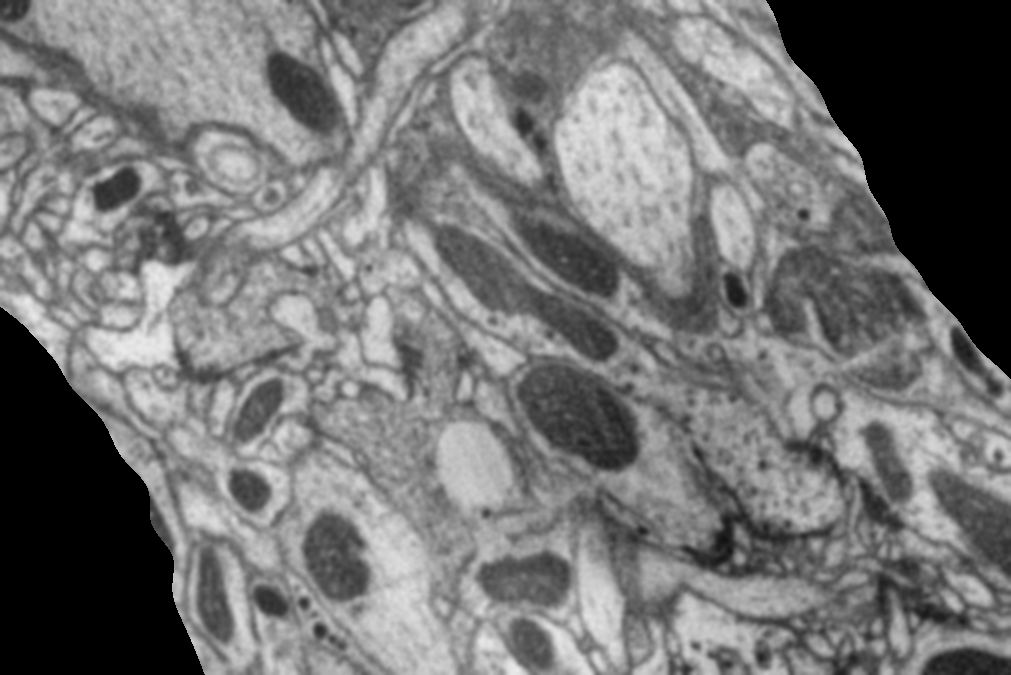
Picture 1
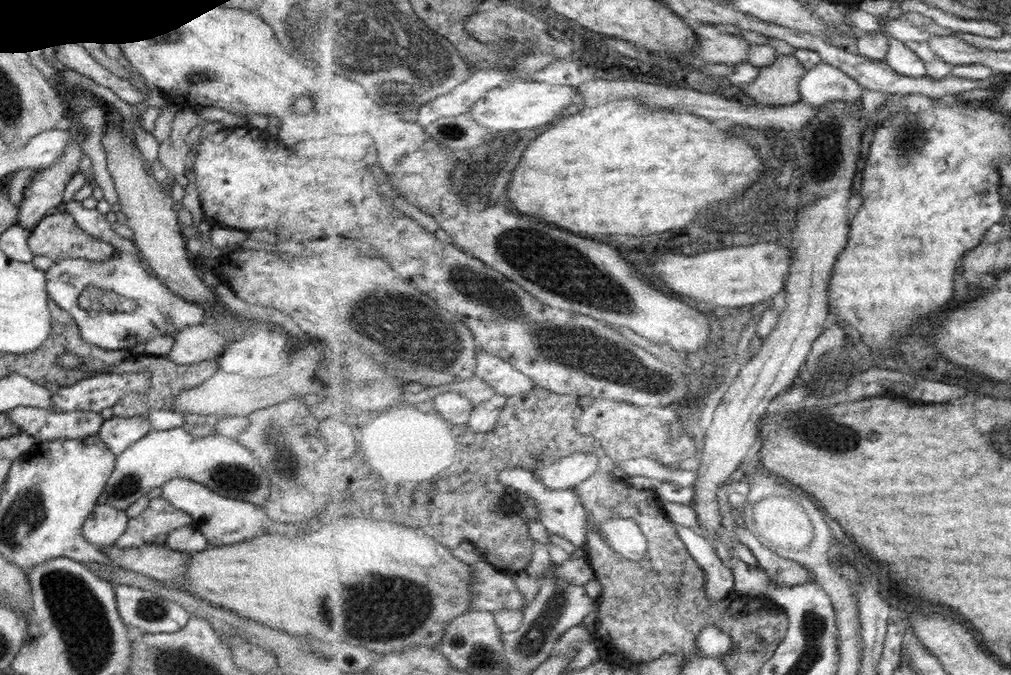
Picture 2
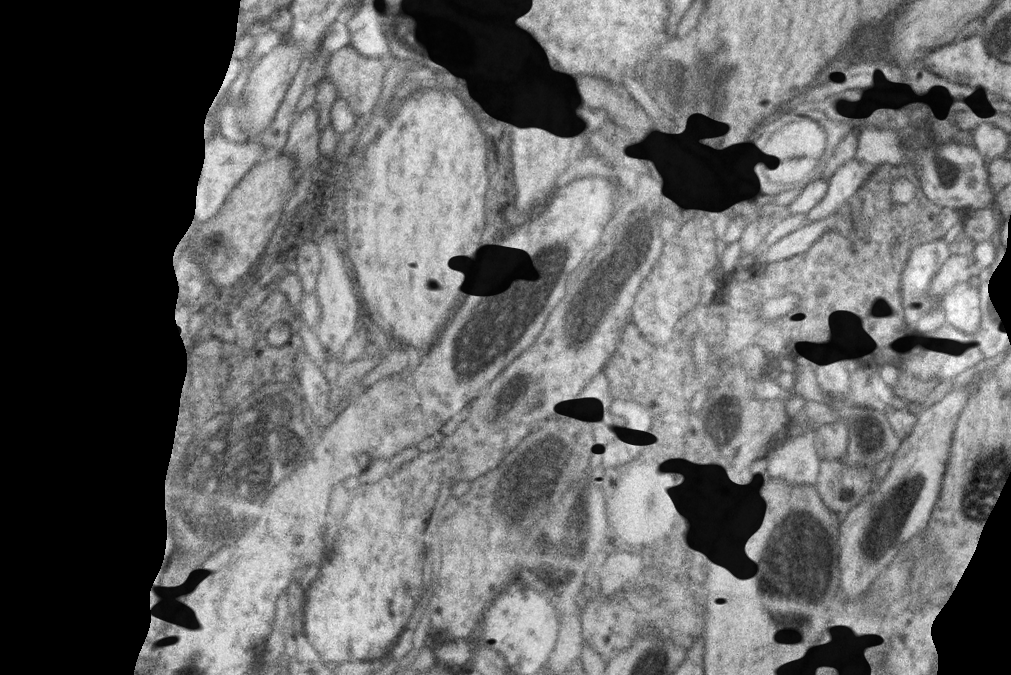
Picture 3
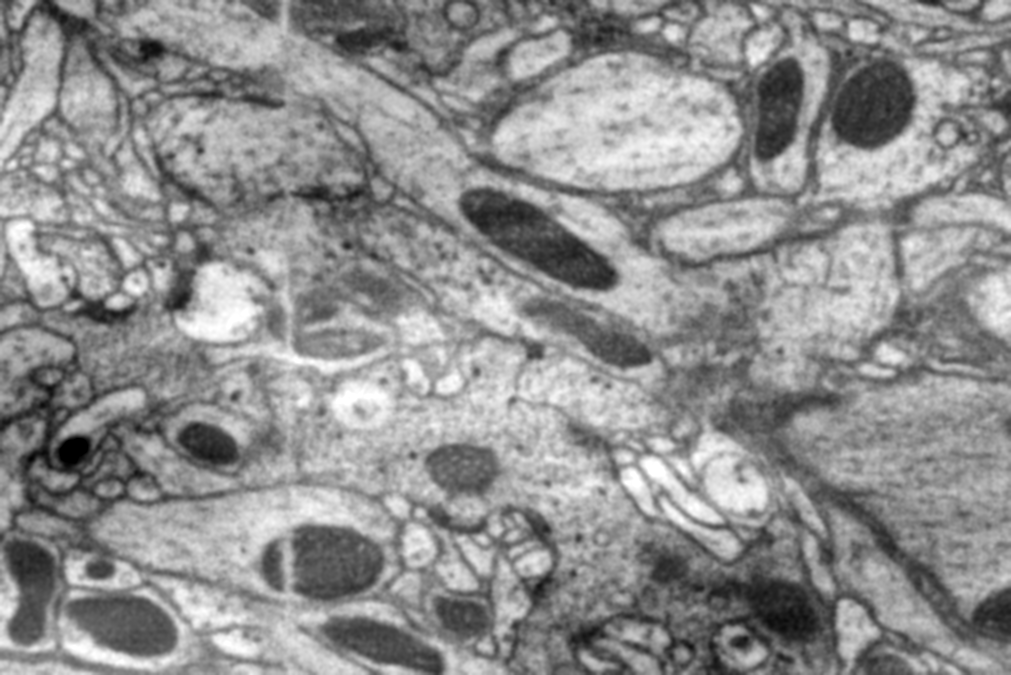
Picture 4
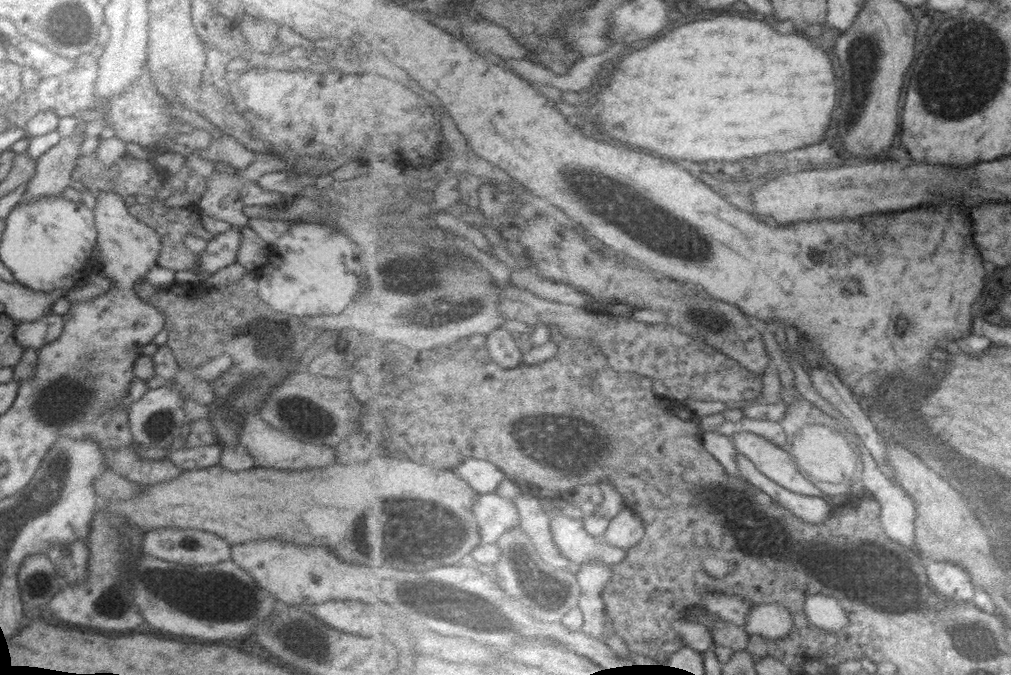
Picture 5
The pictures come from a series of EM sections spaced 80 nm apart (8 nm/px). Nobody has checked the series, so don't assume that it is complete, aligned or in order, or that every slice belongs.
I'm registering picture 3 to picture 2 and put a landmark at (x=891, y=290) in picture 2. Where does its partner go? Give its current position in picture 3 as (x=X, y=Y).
(x=587, y=0)

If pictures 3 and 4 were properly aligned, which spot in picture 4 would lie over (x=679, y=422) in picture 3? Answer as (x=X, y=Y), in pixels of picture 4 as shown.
(x=448, y=424)

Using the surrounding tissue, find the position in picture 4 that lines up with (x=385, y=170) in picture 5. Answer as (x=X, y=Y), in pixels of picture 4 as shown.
(x=299, y=199)

